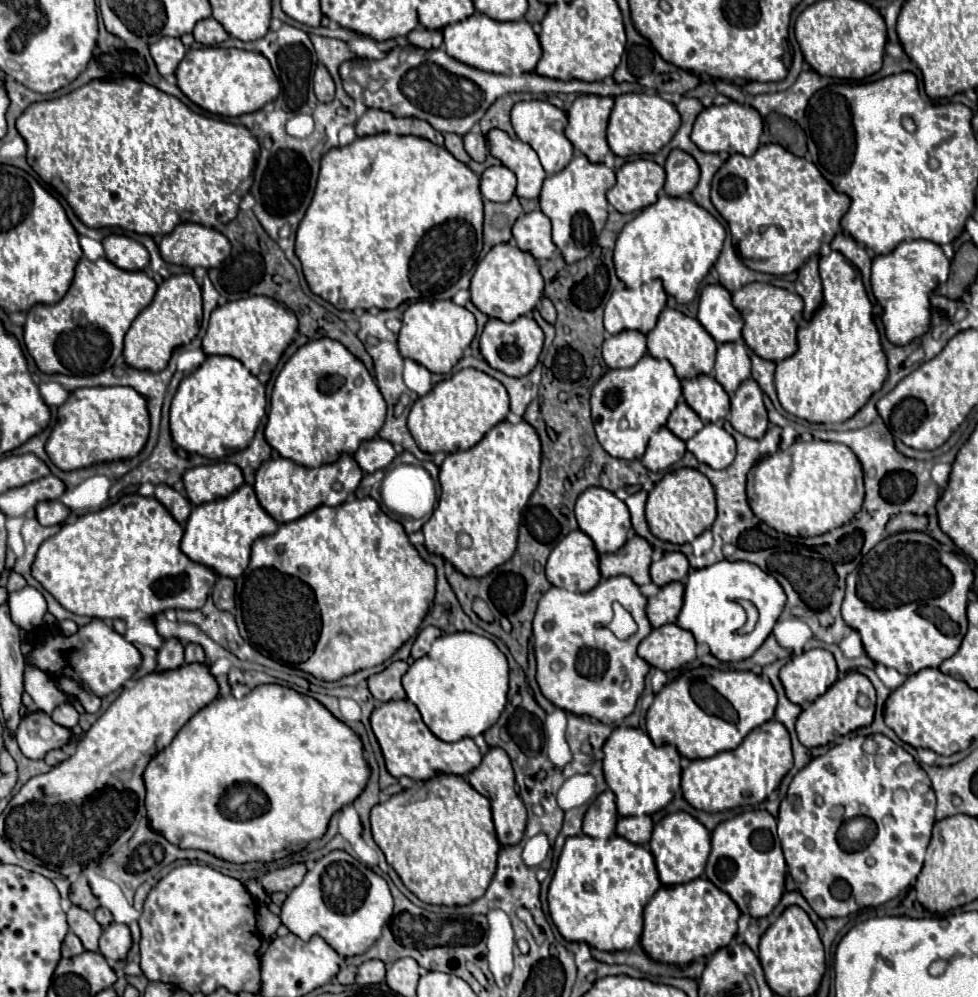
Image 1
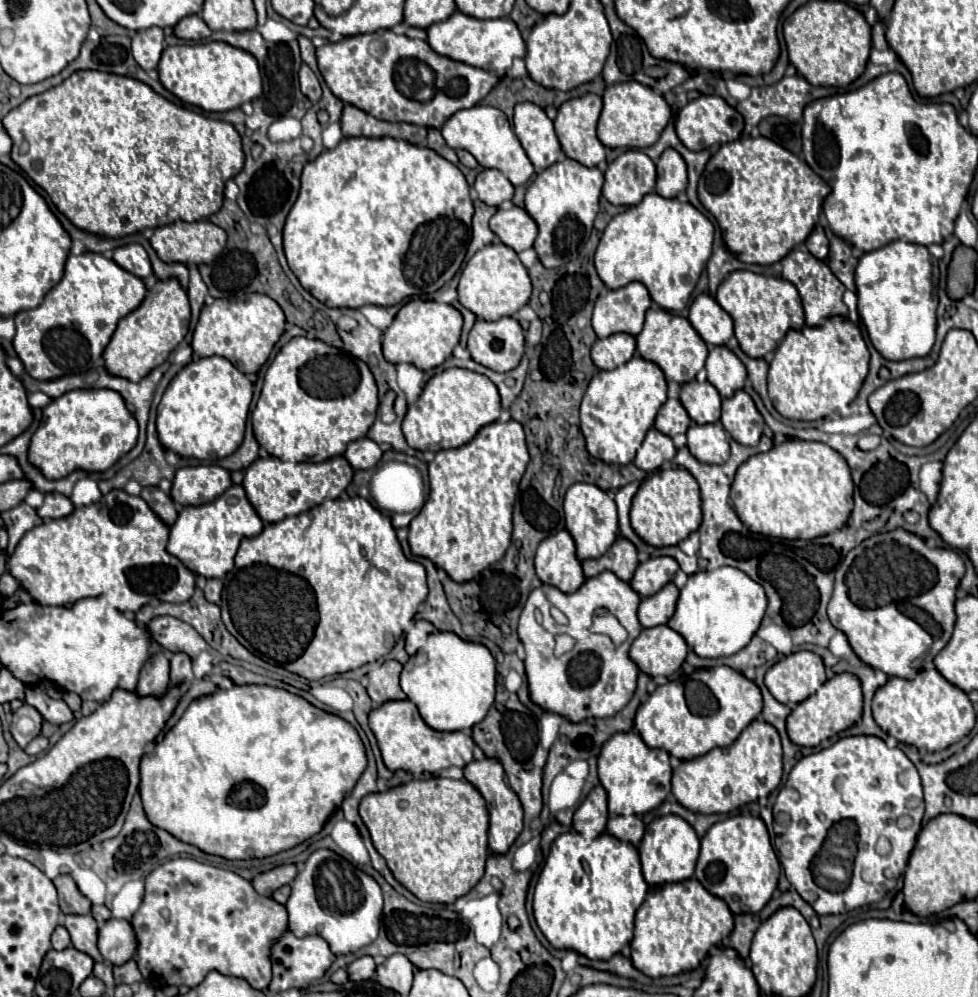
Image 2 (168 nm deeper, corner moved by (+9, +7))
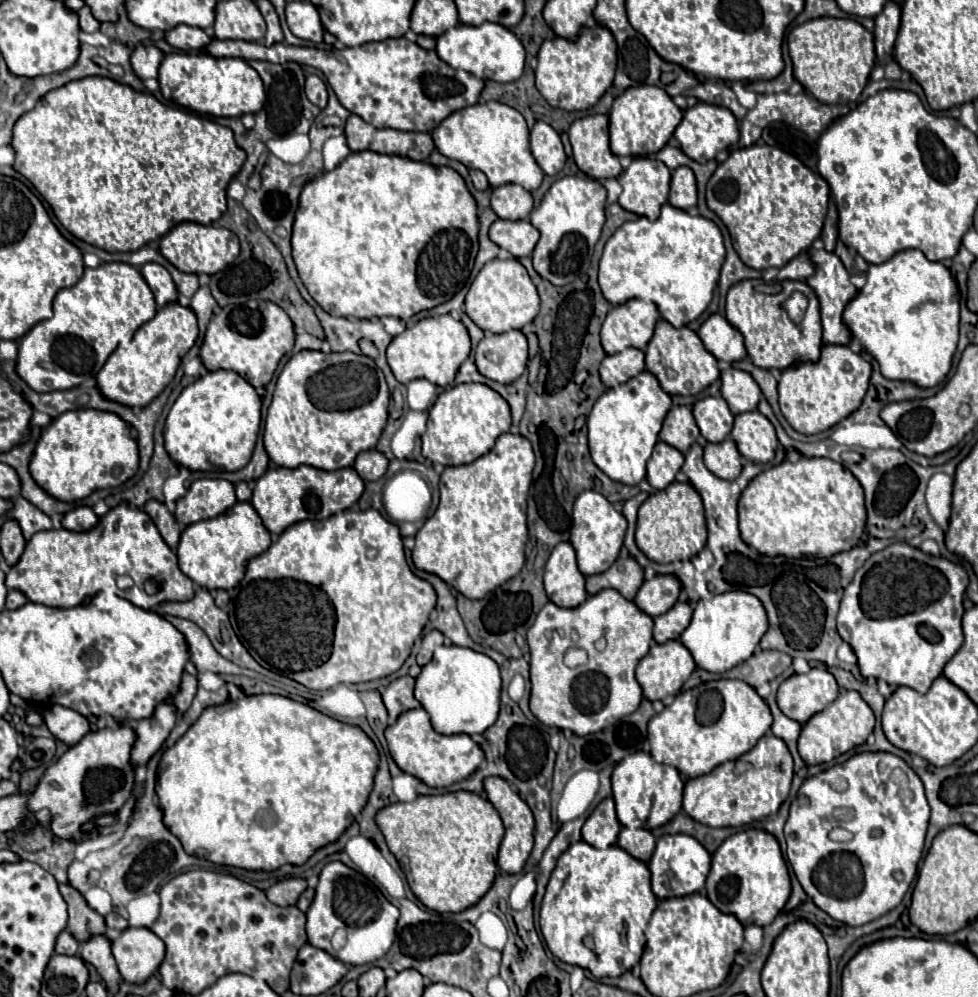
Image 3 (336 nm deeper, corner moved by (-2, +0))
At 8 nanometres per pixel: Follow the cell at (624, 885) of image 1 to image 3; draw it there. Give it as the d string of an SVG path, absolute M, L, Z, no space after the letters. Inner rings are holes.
M587 842L571 844L551 872L539 928L547 948L563 962L589 970L595 978L615 978L631 970L645 946L645 926L657 908L649 870L619 846L597 850Z

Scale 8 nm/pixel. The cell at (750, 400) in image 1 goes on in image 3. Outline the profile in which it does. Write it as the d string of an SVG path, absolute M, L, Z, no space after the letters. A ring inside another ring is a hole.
M759 410L735 416L731 440L737 444L737 450L745 460L757 464L773 460L779 444L773 424Z

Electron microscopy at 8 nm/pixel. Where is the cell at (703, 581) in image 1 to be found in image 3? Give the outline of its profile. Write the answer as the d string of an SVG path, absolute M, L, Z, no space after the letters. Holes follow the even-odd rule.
M723 592L713 596L711 600L699 600L695 604L693 620L679 640L691 652L697 668L721 674L747 660L757 648L765 630L767 614L763 612L763 604L759 604L755 596L751 596L749 592Z

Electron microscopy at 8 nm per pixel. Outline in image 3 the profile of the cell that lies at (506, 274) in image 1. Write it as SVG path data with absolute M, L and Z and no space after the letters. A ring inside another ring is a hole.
M491 260L473 280L465 298L467 316L483 330L491 334L503 334L507 330L521 330L533 322L539 314L539 296L527 270L515 260Z

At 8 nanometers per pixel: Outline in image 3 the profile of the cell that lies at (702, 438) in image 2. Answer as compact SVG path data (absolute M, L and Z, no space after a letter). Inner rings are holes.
M733 440L705 444L705 466L723 480L735 480L741 474L741 454Z

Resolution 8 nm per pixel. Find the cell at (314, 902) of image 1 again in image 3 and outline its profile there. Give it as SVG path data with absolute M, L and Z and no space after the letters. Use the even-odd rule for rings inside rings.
M329 862L321 870L319 886L315 888L315 898L307 912L307 936L311 946L329 952L343 964L359 966L375 962L387 954L395 940L397 918L399 910L381 894L373 882L343 862ZM337 928L347 930L347 944L339 952L331 948L331 936Z

